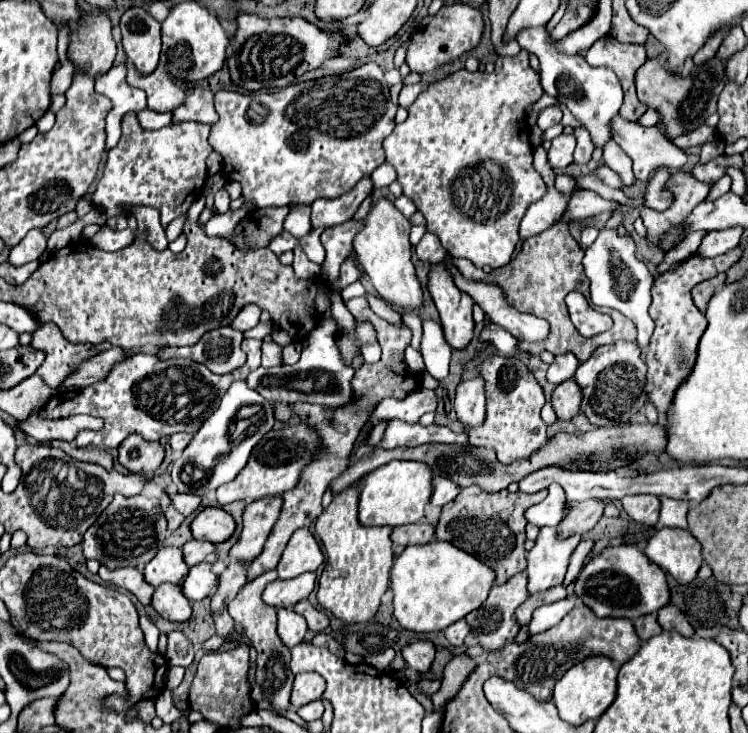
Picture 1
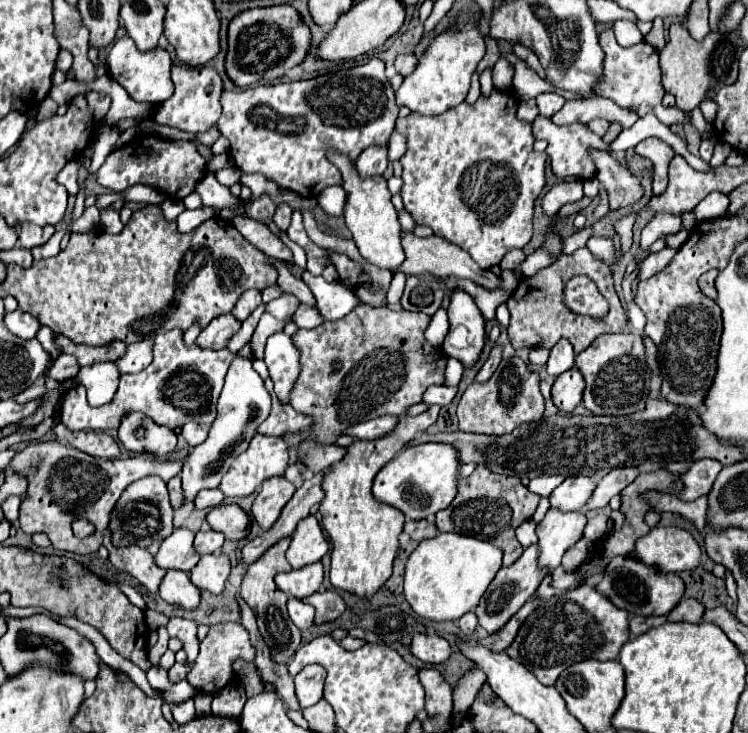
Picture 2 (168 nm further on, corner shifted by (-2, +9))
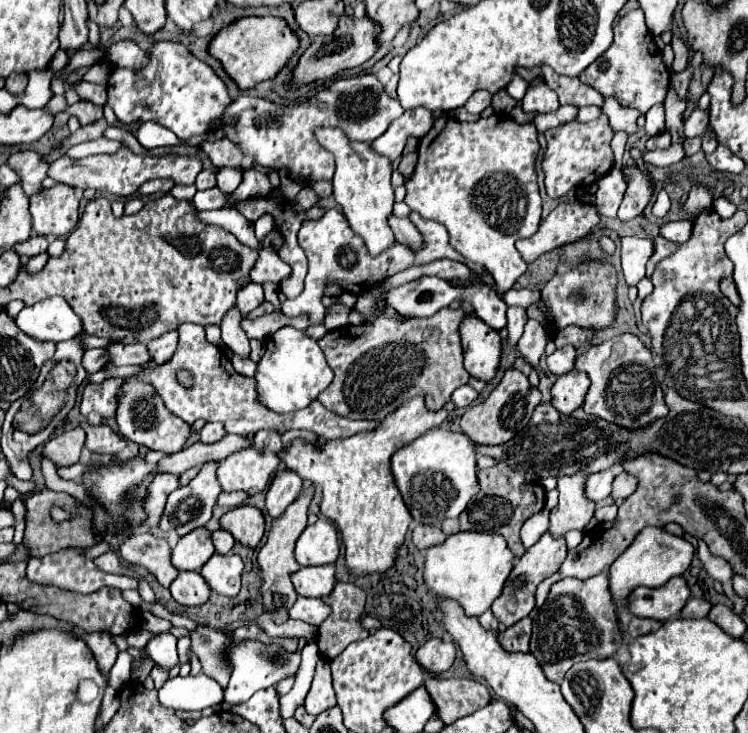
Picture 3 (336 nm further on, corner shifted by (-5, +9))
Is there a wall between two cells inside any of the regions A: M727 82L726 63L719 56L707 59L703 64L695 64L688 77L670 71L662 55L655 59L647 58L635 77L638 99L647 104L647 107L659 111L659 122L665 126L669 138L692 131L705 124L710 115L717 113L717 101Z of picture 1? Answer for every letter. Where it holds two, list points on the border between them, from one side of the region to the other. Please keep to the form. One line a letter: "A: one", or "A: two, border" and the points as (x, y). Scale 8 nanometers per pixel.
A: one

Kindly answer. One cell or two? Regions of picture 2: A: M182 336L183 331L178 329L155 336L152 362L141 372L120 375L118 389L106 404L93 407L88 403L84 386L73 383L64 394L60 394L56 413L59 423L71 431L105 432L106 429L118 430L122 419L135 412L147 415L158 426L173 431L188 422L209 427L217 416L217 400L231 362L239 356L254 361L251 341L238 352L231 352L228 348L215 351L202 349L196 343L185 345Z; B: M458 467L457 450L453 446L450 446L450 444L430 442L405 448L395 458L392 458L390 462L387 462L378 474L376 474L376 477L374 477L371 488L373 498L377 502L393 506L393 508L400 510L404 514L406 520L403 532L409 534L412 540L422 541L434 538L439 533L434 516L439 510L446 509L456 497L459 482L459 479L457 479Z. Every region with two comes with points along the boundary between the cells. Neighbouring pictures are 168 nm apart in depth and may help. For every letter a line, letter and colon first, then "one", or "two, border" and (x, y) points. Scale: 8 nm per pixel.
A: one
B: two, border (433, 516), (419, 519), (406, 519)

